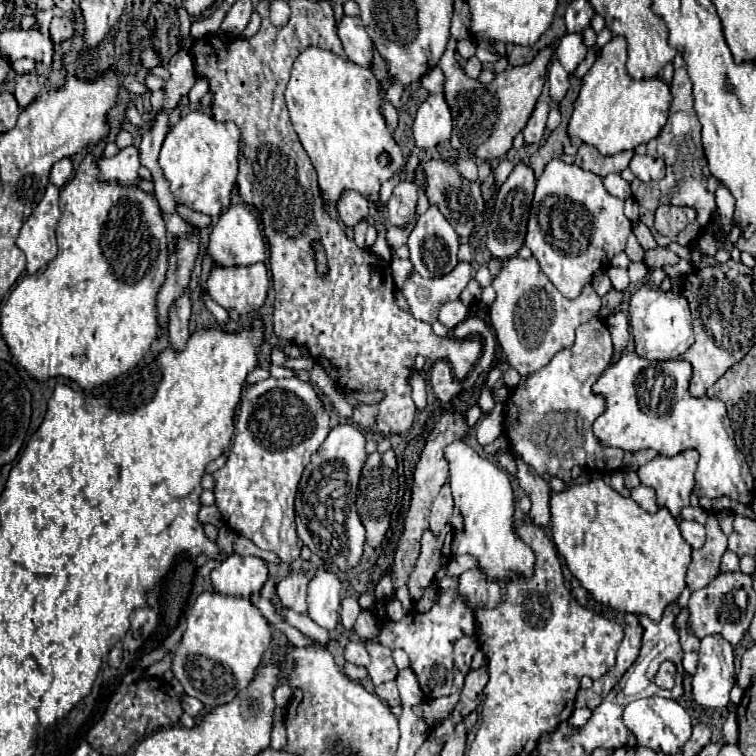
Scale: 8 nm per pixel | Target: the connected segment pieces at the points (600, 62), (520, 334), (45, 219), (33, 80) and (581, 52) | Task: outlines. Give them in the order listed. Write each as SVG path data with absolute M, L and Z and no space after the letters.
M613 36L611 42L601 48L595 64L583 76L583 86L579 98L575 100L575 110L569 122L571 140L591 144L603 156L633 150L635 146L649 142L663 130L671 112L673 96L661 74L647 80L633 80L627 74L625 62L627 40L623 36Z
M513 256L499 276L493 280L493 288L497 298L491 306L491 326L495 328L501 350L507 356L511 368L515 368L523 378L531 376L535 370L549 364L549 360L563 348L573 346L575 330L597 316L601 308L601 298L587 284L579 298L569 300L561 296L561 292L549 282L549 278L541 272L535 258L523 260Z
M47 184L45 196L23 224L17 238L17 246L27 256L27 274L35 274L57 256L55 226L59 218L59 188L55 184Z
M21 74L17 76L17 88L15 88L15 98L21 108L29 106L39 94L39 82L35 74Z
M565 34L555 50L559 62L563 64L563 68L573 74L575 68L585 60L587 56L587 46L583 44L583 34Z

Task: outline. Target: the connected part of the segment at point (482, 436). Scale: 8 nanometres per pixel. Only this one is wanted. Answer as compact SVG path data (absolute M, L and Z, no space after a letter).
M495 402L493 412L483 416L477 424L477 430L475 430L477 442L481 446L491 444L503 432L503 424L505 424L505 402Z

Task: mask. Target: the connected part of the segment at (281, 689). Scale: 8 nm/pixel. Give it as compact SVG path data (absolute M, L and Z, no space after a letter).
M281 682L279 686L277 686L277 690L275 690L275 702L277 702L277 706L287 706L287 702L289 702L289 698L291 698L291 688L289 688L289 684L287 682Z

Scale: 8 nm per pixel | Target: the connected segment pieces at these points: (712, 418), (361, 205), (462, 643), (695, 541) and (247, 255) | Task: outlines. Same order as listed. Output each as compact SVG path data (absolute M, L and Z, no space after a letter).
M633 350L623 352L593 384L593 392L607 400L607 410L595 420L593 432L605 446L617 446L629 452L653 448L663 456L675 456L687 448L695 448L699 450L699 468L693 492L699 498L729 496L741 504L751 504L753 476L735 446L725 402L707 396L693 398L687 390L689 376L691 364L683 358L651 362L639 358Z
M347 190L347 192L343 192L341 200L337 202L337 212L339 212L341 222L347 228L353 228L363 218L367 218L367 214L369 214L369 202L359 192Z
M467 636L457 640L457 644L455 644L455 666L459 668L461 674L469 672L469 664L471 664L471 658L475 652L477 652L477 642L467 642Z
M681 520L679 530L681 530L681 536L685 538L685 542L691 544L691 548L697 550L697 548L701 548L705 544L705 528L699 522Z
M235 204L227 212L223 212L211 232L209 252L213 264L217 266L249 266L255 262L265 262L265 240L259 228L257 214L251 212L251 208L245 204Z

